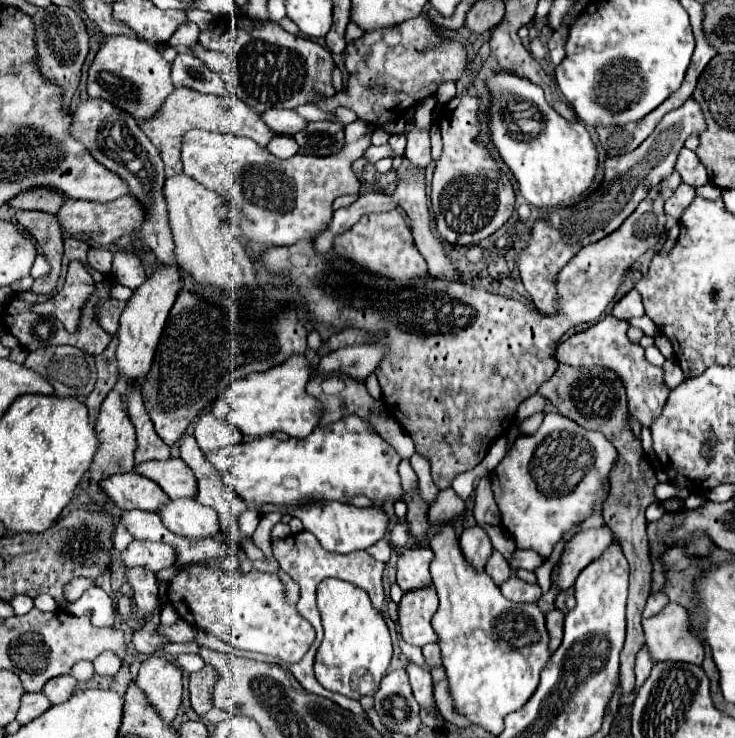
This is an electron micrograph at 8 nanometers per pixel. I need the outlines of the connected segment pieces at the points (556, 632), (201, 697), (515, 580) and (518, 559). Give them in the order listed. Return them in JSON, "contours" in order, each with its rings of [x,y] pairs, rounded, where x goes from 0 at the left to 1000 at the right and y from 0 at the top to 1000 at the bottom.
{"contours":[[[[759,824],[748,827],[743,832],[743,848],[746,848],[746,859],[748,859],[748,881],[754,883],[762,870],[765,870],[765,848],[767,848],[767,829],[762,829]]],[[[278,902],[272,911],[259,913],[259,949],[264,965],[272,965],[272,970],[288,959],[288,930],[294,919],[297,913],[288,902]]],[[[697,778],[688,789],[683,789],[680,799],[697,816],[729,816],[735,810],[735,805],[737,805],[735,794],[729,794],[729,791],[724,794],[718,789],[707,786],[702,778]]],[[[702,745],[699,756],[694,759],[694,767],[697,770],[713,770],[713,772],[727,775],[732,767],[737,767],[737,762],[740,762],[740,756],[732,748],[724,748],[724,745]]]]}

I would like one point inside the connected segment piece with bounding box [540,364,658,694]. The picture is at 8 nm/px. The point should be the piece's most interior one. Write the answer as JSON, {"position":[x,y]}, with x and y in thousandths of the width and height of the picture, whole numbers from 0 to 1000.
{"position":[810,541]}

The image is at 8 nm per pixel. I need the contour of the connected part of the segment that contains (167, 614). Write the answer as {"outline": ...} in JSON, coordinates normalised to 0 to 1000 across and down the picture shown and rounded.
{"outline":[[[229,816],[229,818],[223,818],[223,824],[220,824],[223,829],[218,832],[218,840],[220,840],[220,846],[223,848],[234,848],[245,835],[242,835],[242,829],[237,827],[237,821]]]}

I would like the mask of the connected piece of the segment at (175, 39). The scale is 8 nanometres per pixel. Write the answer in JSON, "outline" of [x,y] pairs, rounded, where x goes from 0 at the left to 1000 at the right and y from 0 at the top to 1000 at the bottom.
{"outline":[[[250,30],[242,35],[242,41],[234,46],[234,51],[229,54],[229,62],[264,62],[269,60],[269,35],[264,30]]]}

